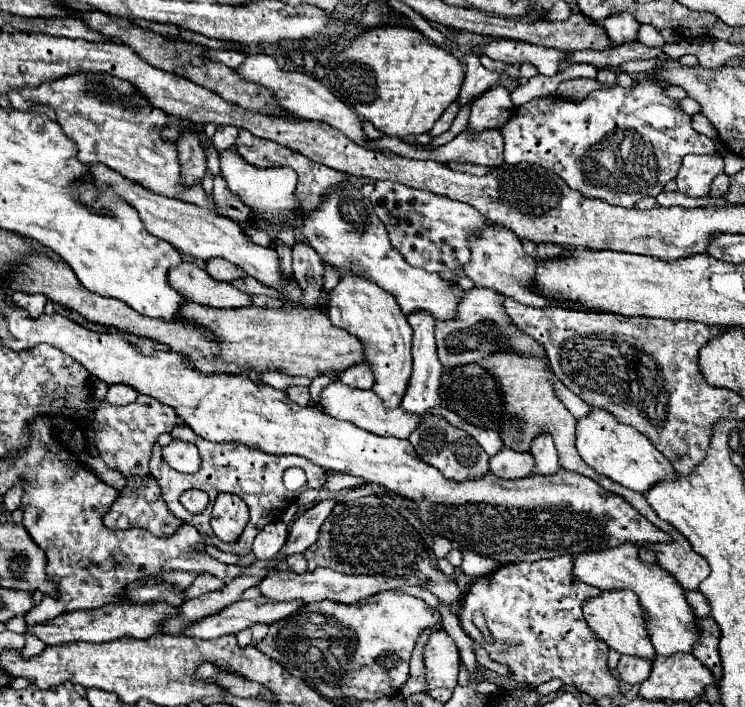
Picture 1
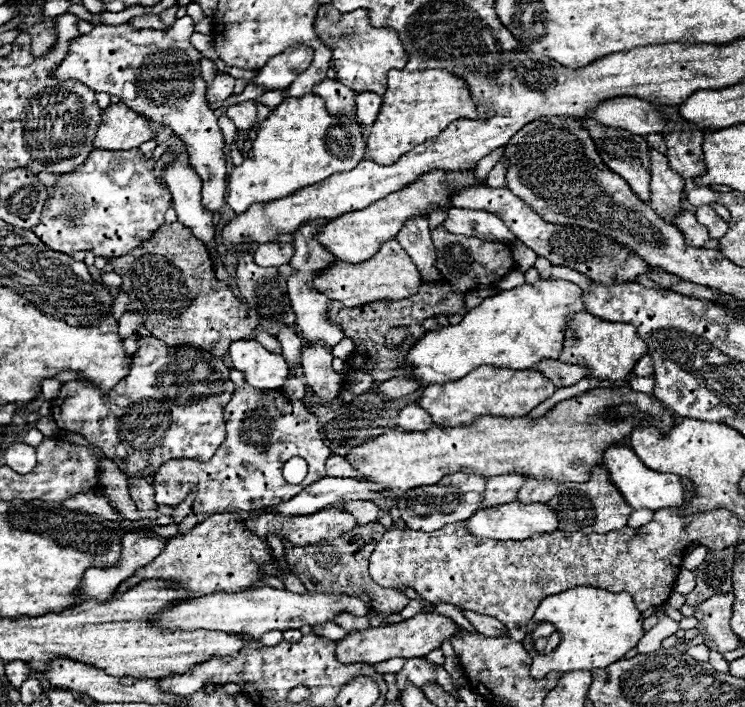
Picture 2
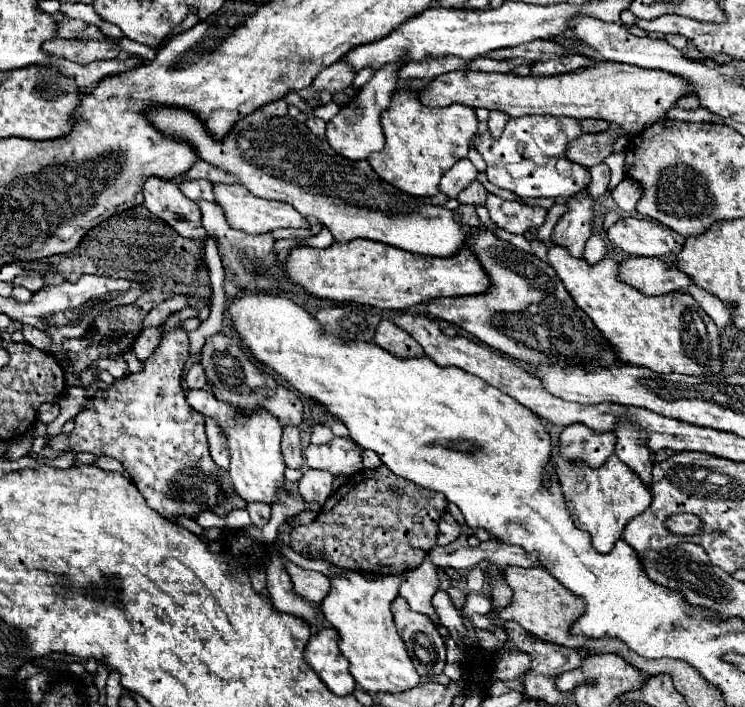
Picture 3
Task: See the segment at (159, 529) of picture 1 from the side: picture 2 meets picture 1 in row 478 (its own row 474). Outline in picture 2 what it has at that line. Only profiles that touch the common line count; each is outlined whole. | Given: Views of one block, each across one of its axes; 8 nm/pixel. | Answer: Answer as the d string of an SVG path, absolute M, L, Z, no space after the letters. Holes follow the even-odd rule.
M154 336L138 340L130 374L116 388L100 396L98 388L72 380L64 382L60 398L52 402L52 418L62 430L76 432L98 446L128 476L152 476L164 460L210 460L224 442L224 404L232 398L230 368L200 348L166 346Z

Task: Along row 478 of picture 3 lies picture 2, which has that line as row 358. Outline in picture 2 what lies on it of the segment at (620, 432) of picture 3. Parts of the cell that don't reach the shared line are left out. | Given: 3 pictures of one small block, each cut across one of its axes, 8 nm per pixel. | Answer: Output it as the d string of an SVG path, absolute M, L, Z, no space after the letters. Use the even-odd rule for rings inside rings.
M646 354L638 360L638 366L634 366L634 376L642 376L642 378L650 378L654 374L654 366L652 366L652 358Z

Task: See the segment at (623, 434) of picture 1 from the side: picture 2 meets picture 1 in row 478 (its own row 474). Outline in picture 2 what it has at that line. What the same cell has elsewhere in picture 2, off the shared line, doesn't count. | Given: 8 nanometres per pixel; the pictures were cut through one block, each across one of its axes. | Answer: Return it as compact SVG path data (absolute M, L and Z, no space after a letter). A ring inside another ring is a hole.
M612 446L608 452L604 452L604 468L610 470L610 480L616 484L616 488L624 494L626 502L636 508L648 508L652 512L660 508L674 508L684 502L684 486L676 474L660 474L650 468L646 468L640 458L632 452L628 446Z

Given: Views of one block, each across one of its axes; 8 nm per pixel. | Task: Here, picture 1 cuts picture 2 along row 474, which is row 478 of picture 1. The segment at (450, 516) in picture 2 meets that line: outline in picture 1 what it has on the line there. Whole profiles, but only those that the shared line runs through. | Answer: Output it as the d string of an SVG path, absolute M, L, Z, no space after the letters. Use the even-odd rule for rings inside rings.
M426 414L424 422L412 432L412 436L408 440L412 442L420 460L438 468L444 474L444 478L448 478L448 480L456 480L456 482L476 480L476 478L488 474L488 454L482 450L482 446L470 434L466 434L460 428L450 426L440 416Z

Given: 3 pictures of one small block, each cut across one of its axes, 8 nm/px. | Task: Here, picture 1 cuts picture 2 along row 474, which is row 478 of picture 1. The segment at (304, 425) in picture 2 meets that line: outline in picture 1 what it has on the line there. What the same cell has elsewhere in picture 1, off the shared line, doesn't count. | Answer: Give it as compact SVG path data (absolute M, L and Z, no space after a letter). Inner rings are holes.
M186 424L176 426L176 428L170 432L170 436L172 436L172 440L182 440L182 442L194 444L194 446L198 448L198 452L200 452L202 466L200 466L200 470L198 470L196 474L182 474L182 472L176 472L176 470L172 470L172 468L164 462L164 458L160 456L160 446L156 444L156 446L154 446L154 452L152 452L152 458L150 458L150 476L158 482L158 486L160 486L160 490L162 490L164 502L168 504L170 512L172 512L178 520L182 520L182 522L194 526L200 534L206 534L206 536L210 538L208 542L210 542L212 546L216 546L218 550L224 550L224 552L234 552L234 554L238 554L238 558L244 558L244 556L252 550L252 542L254 542L256 534L258 534L266 524L280 520L282 512L288 508L288 504L292 504L294 492L288 492L286 486L284 486L284 482L282 482L282 474L284 474L286 468L292 468L292 466L302 468L302 470L306 472L306 478L308 478L306 488L318 488L318 490L320 490L320 488L324 486L324 482L326 482L326 474L322 472L322 468L316 468L316 464L312 464L310 460L304 460L304 458L300 458L300 456L268 456L268 454L264 454L264 452L256 452L256 448L244 448L244 444L216 444L216 442L210 442L210 440L204 440L202 436L196 436L196 432L192 432ZM190 488L198 488L198 490L208 492L210 504L208 504L208 508L206 508L204 514L194 516L194 514L190 514L190 512L180 504L180 500L178 500L180 494L186 492L186 490L190 490ZM220 492L228 492L228 494L240 496L240 498L246 502L246 506L250 508L250 522L248 522L246 530L242 532L240 540L234 542L234 544L220 542L218 536L216 536L216 534L212 532L212 528L210 528L212 504L214 504L214 500L216 500L216 496L218 496Z

